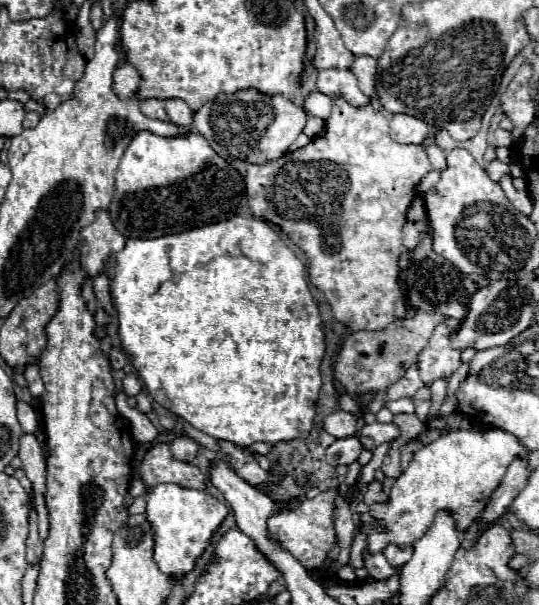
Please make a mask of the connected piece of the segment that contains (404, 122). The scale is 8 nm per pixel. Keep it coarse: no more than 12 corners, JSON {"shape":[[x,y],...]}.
{"shape":[[396,113],[390,137],[396,143],[420,145],[428,125],[416,117]]}

